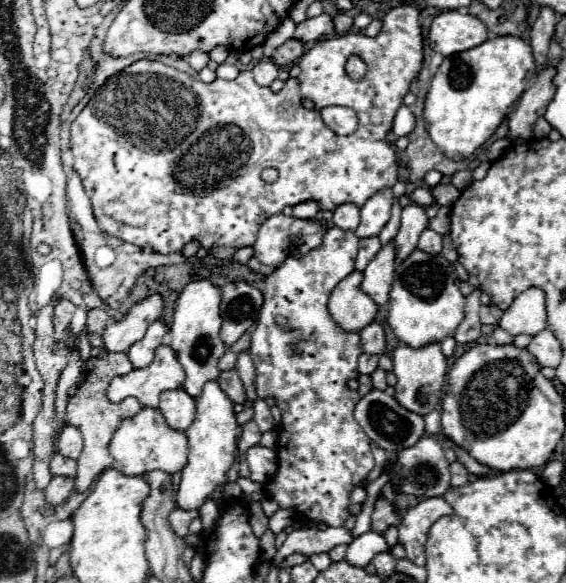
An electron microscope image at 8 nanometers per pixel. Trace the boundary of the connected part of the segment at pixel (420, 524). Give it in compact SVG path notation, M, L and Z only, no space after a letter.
M429 497L403 515L399 525L399 543L405 547L409 561L425 565L427 533L439 517L449 513L453 513L453 507L443 497Z

